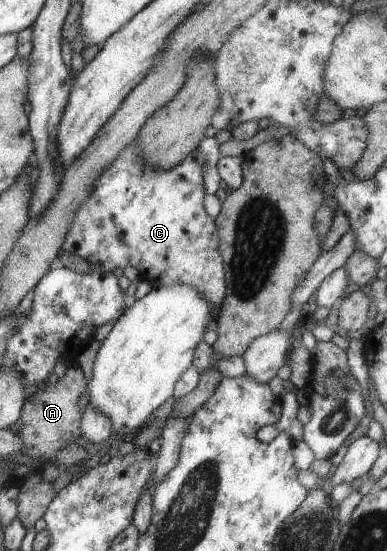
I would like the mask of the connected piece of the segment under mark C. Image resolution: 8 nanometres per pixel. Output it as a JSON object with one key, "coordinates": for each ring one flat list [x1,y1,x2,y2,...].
{"coordinates":[[132,139,118,155,118,159,108,169,104,169,104,173,96,181,92,195,78,209,61,251,79,254,94,271,100,269,104,273,118,267,123,270,127,265,132,265,138,270,140,280,149,282,153,287,172,287,180,283,190,285,198,293,202,293,206,301,210,301,210,307,214,309,214,315,217,315,225,297,225,266,218,251,216,226,202,207,205,190,202,165,205,165,206,157,196,148,182,163,170,167,168,171,152,169,138,157,136,140]]}

